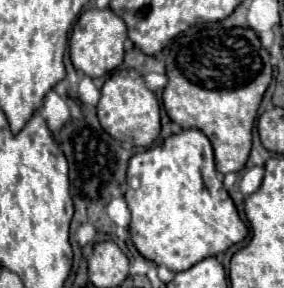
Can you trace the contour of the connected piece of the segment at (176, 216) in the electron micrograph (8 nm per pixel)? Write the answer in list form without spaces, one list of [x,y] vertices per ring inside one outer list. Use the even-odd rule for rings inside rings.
[[[196,128],[172,134],[160,146],[134,154],[128,162],[124,198],[132,212],[128,230],[132,244],[144,258],[172,272],[188,270],[196,262],[228,250],[248,234],[214,166],[212,144]]]

